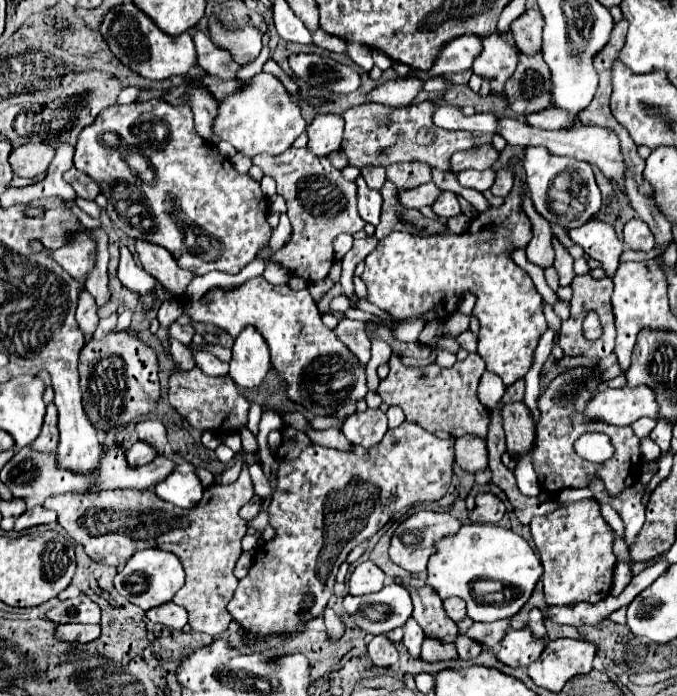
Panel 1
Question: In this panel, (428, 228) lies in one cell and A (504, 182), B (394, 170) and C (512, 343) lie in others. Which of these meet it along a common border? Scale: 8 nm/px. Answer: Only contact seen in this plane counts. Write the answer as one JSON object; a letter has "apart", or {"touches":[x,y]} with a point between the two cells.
{"A":"apart","B":{"touches":[392,183]},"C":{"touches":[412,233]}}

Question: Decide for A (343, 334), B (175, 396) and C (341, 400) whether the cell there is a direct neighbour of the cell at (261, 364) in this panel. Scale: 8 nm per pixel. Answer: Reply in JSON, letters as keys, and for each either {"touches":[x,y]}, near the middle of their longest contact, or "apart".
{"A":"apart","B":{"touches":[232,379]},"C":{"touches":[261,336]}}

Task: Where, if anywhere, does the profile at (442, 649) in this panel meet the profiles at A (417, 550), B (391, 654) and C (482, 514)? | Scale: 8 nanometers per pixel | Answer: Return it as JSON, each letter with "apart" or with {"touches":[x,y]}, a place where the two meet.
{"A":"apart","B":"apart","C":"apart"}

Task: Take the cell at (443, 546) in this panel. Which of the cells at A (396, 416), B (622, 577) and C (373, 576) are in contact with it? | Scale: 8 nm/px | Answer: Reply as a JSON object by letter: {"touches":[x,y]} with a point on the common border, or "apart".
{"A":"apart","B":"apart","C":"apart"}

